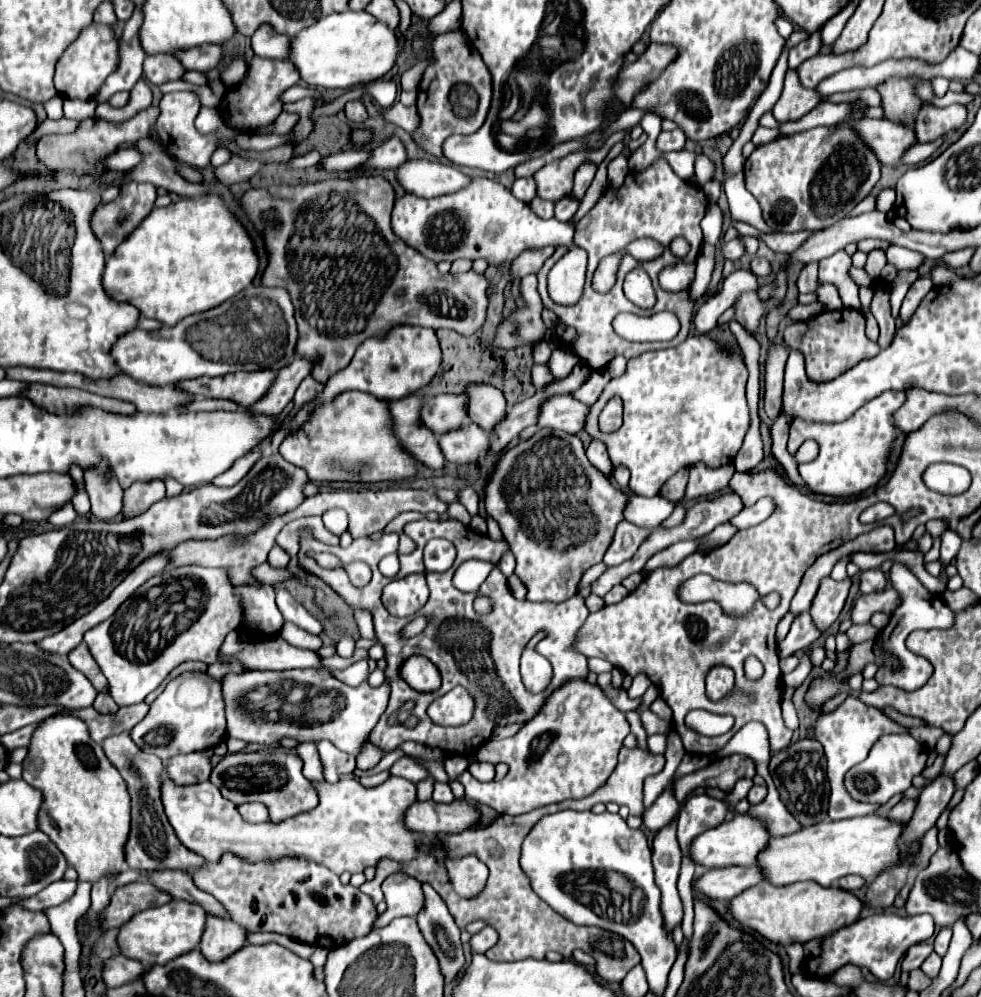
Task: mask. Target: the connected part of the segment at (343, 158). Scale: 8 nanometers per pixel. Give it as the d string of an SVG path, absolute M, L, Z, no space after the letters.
M345 150L337 152L331 156L321 158L321 168L327 172L341 172L341 170L351 170L363 162L363 158L369 158L369 152L363 150Z

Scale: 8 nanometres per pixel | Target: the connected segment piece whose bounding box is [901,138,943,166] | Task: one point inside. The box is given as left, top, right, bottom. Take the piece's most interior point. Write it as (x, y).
(917, 153)

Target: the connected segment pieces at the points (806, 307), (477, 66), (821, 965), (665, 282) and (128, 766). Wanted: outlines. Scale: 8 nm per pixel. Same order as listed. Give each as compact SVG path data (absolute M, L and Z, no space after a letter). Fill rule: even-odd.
M819 300L817 302L811 302L811 304L795 304L791 310L789 310L789 318L793 322L801 322L801 320L809 320L817 314L821 314L823 310L827 310L825 304L821 304Z
M461 30L435 36L429 44L429 58L431 58L431 62L425 68L425 74L423 74L419 88L417 88L419 90L417 110L419 110L421 122L417 126L417 132L413 132L413 142L421 150L425 150L427 154L433 154L439 158L439 150L443 148L443 142L451 134L465 134L467 136L467 134L477 132L483 126L485 116L489 112L489 104L491 104L493 82L491 82L489 68L481 60L481 54L469 44L467 36ZM455 84L469 84L477 92L479 106L477 106L477 112L473 114L473 120L461 118L453 112L453 106L449 104L449 92Z
M893 912L873 914L833 932L823 942L823 954L817 958L807 958L805 972L815 978L825 978L831 976L843 964L857 964L859 968L867 966L877 980L889 980L895 974L895 968L899 960L905 956L905 952L911 946L929 940L933 932L935 932L935 924L929 914L921 914L921 916L899 916Z
M679 260L673 266L667 266L659 272L659 286L667 292L687 290L695 280L695 262Z
M127 732L117 734L107 738L103 744L103 750L107 758L113 762L113 766L119 770L127 784L127 792L131 796L131 832L129 840L125 844L125 862L129 868L135 870L161 870L161 868L179 868L179 870L189 870L195 866L203 866L205 860L187 850L179 838L173 834L173 828L163 812L161 804L161 772L163 772L163 762L157 756L143 754L141 748L137 748Z

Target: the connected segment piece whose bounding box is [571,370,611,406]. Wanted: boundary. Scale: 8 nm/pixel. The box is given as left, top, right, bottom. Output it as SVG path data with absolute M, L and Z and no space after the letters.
M599 370L599 372L593 372L591 374L591 378L583 384L583 386L579 386L577 390L573 390L571 392L571 396L573 398L577 398L579 402L583 402L583 404L593 404L597 398L599 398L599 394L601 394L601 390L603 390L603 386L609 382L611 378L609 378L609 372L607 370Z

